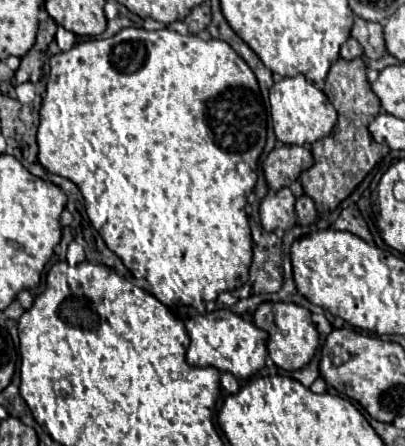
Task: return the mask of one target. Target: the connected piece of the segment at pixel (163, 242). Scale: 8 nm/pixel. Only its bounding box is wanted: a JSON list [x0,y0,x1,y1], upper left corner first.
[38,29,266,313]

